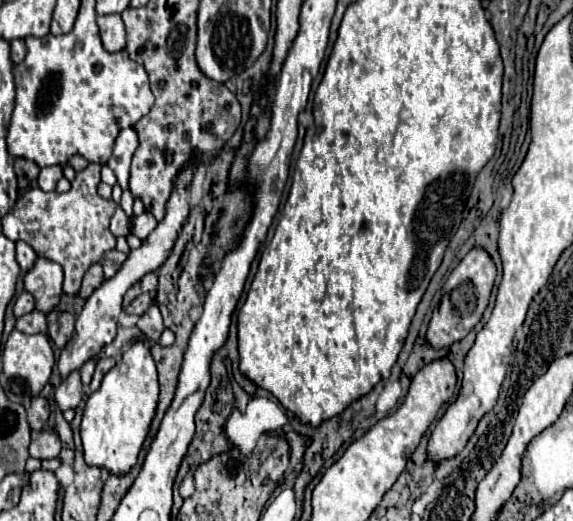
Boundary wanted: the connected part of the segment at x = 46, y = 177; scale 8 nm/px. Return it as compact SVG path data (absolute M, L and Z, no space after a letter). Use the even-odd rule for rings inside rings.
M51 166L51 168L41 168L39 172L39 178L37 178L37 184L41 190L49 192L49 190L55 190L55 184L57 180L63 176L61 172L61 166Z

